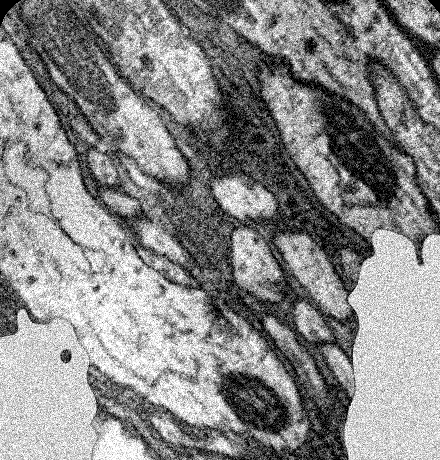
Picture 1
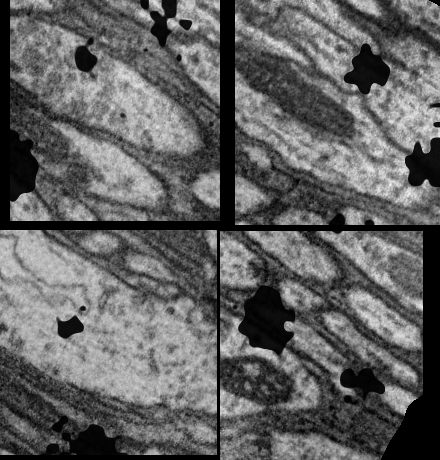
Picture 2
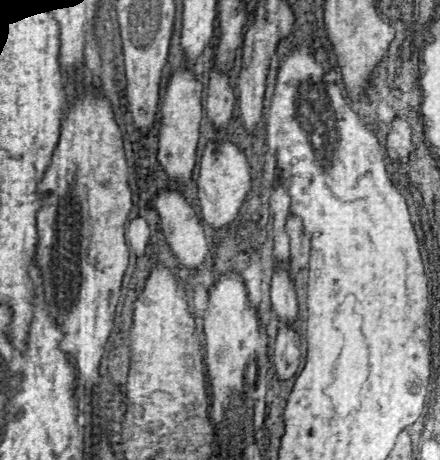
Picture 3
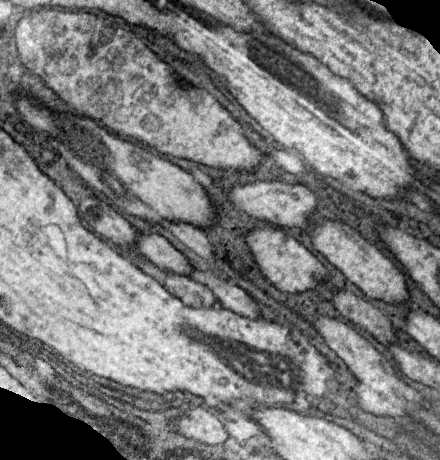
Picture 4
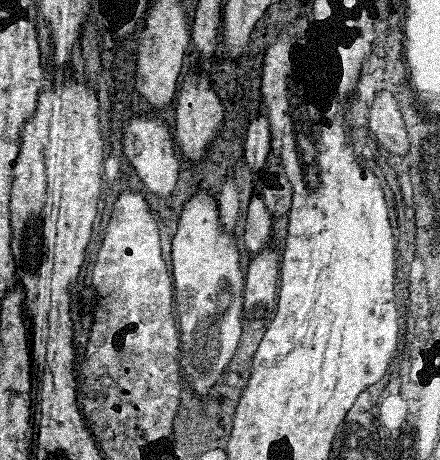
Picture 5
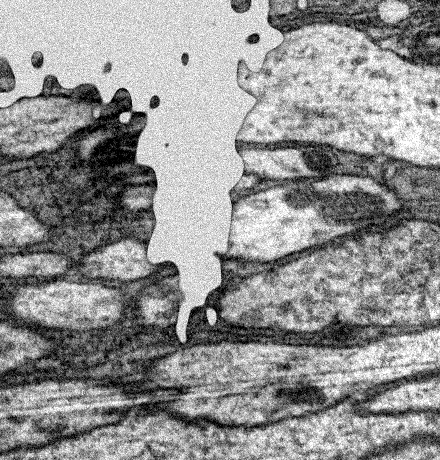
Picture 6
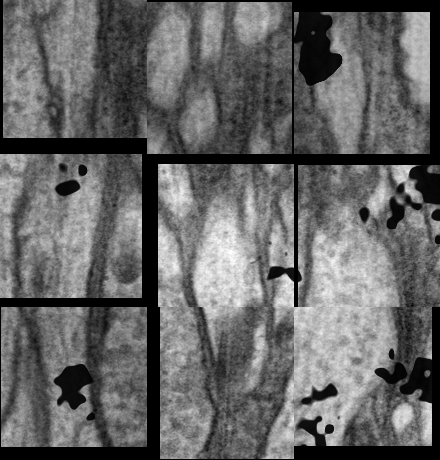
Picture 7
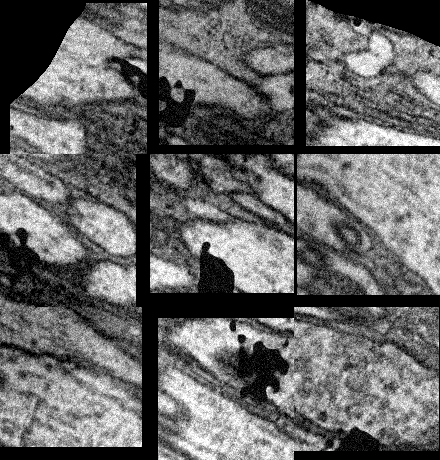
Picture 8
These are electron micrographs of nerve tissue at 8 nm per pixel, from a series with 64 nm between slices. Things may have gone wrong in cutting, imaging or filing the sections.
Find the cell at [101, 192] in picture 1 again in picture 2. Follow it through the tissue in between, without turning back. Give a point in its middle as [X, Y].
[97, 243]

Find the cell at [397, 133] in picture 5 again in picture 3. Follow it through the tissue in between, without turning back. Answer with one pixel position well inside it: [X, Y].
[400, 147]

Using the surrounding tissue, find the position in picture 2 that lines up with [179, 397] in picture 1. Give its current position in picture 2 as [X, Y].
[208, 401]

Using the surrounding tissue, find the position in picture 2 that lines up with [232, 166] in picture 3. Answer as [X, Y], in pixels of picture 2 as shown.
[243, 277]

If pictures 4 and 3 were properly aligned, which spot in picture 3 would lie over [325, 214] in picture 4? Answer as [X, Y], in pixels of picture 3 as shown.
[158, 168]

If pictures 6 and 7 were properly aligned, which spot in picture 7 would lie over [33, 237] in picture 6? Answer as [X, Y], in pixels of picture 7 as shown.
[239, 45]

